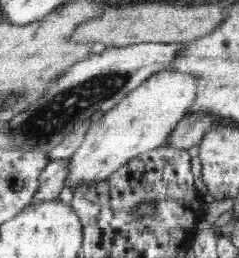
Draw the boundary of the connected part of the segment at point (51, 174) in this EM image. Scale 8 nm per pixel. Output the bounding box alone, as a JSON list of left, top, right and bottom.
[29,158,69,206]

